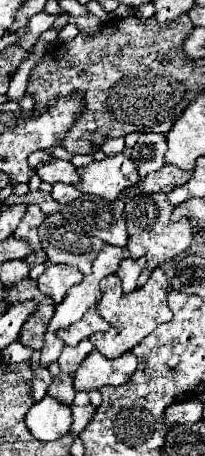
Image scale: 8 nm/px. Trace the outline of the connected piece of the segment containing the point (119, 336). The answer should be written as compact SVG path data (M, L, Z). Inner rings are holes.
M155 269L149 277L149 281L141 287L135 289L131 293L123 293L121 291L121 281L117 275L109 275L101 281L101 291L103 297L97 303L97 311L99 315L111 325L111 329L107 333L95 333L89 337L89 341L95 345L95 349L107 357L107 359L117 359L123 353L131 351L133 345L137 345L143 337L147 337L149 333L155 331L157 325L171 321L173 313L167 307L167 291L169 291L169 283L165 279L163 269Z

